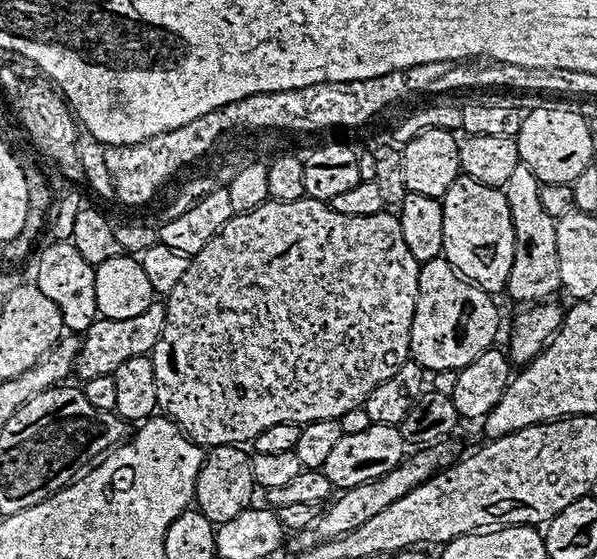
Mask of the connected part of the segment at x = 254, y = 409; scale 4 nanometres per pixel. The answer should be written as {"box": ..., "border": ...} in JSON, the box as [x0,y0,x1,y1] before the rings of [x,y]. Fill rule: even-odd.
{"box":[151,198,421,448],"border":[[[303,198],[296,201],[280,201],[272,200],[258,205],[254,210],[242,212],[233,215],[232,219],[227,220],[224,227],[216,233],[216,236],[209,244],[196,253],[188,262],[186,274],[182,274],[178,284],[174,286],[172,292],[166,296],[166,322],[164,329],[160,335],[159,342],[152,347],[151,357],[154,366],[154,378],[156,379],[156,402],[159,411],[168,419],[173,420],[188,439],[193,440],[196,444],[207,446],[208,448],[217,448],[223,444],[234,444],[237,446],[247,445],[258,434],[262,434],[262,430],[266,426],[274,426],[278,422],[290,422],[291,424],[305,425],[315,420],[339,420],[342,414],[346,414],[350,410],[361,407],[364,399],[370,394],[370,390],[374,390],[374,386],[378,386],[378,382],[386,382],[386,378],[390,378],[390,374],[394,374],[394,370],[398,370],[398,366],[402,366],[405,360],[409,359],[410,353],[410,330],[414,322],[414,306],[418,298],[418,274],[420,273],[421,261],[414,258],[414,254],[410,254],[410,250],[406,247],[406,241],[402,238],[402,226],[400,225],[399,215],[390,214],[391,211],[385,210],[378,214],[370,214],[369,216],[351,216],[350,214],[338,214],[338,210],[334,210],[323,200],[313,200],[311,198]]]}

